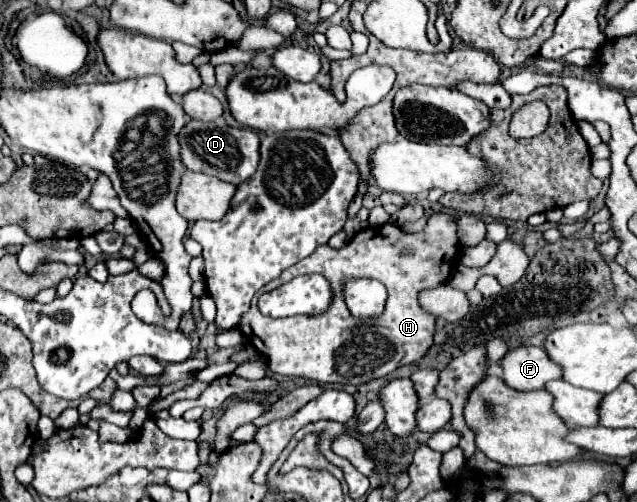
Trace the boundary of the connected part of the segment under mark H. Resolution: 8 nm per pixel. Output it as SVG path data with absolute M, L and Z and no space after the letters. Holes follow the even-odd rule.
M433 214L427 222L427 228L419 234L407 234L401 228L387 226L387 224L365 228L357 236L353 236L341 250L333 250L327 244L319 246L309 258L303 258L301 262L297 262L297 266L291 266L289 270L283 270L281 278L275 278L273 282L265 284L255 294L251 308L241 318L239 326L245 334L251 332L265 344L265 348L267 348L265 356L269 358L269 368L275 374L283 374L289 378L309 378L309 380L317 380L317 382L325 382L325 384L353 384L353 386L383 378L399 366L417 362L431 348L435 318L421 310L421 306L417 302L417 292L421 292L423 288L435 288L435 286L447 282L447 278L451 274L451 266L453 266L451 262L457 256L457 246L459 246L457 226L453 222L453 216L449 216L449 214ZM313 272L325 274L335 292L335 302L331 304L331 308L325 314L313 316L313 318L309 318L309 316L267 318L259 312L258 298L263 292L269 292L269 290L293 280L299 274L313 274ZM353 278L373 278L373 280L379 280L385 284L385 288L389 290L389 298L387 298L385 314L381 318L357 320L349 314L349 310L345 306L345 298L343 298L343 282L353 280Z

